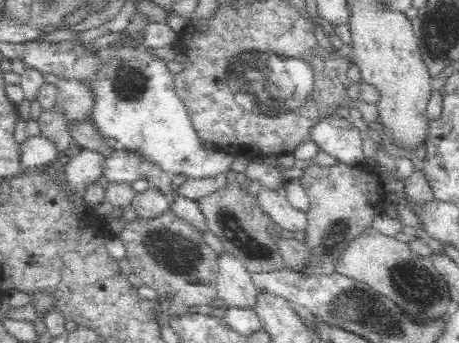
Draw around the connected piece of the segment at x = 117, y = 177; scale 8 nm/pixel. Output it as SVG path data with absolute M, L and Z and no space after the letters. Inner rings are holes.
M117 146L115 153L103 162L102 174L103 177L107 177L110 183L132 184L135 180L144 178L149 181L149 185L157 187L168 201L171 201L175 195L171 189L169 175L120 146Z

